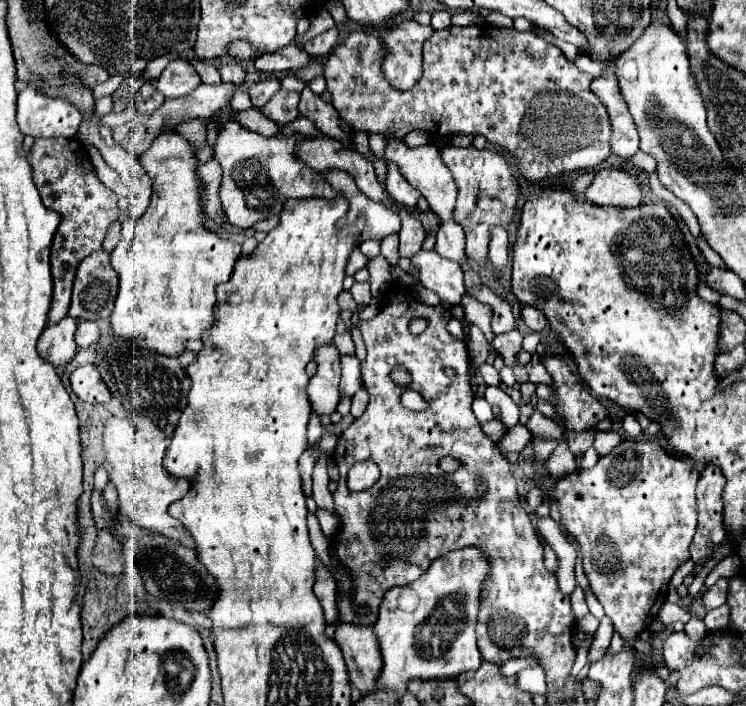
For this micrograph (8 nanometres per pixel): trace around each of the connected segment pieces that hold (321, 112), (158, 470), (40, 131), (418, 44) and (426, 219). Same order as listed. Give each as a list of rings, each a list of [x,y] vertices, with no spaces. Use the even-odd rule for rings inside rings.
[[[304,87],[304,91],[300,93],[298,111],[302,117],[310,119],[324,135],[330,135],[330,137],[340,139],[340,141],[352,141],[352,135],[348,135],[340,129],[338,111],[330,103],[324,103],[320,99],[320,95],[314,95],[310,91],[310,87]]]
[[[110,415],[104,427],[104,467],[114,483],[120,499],[120,511],[128,515],[136,525],[162,533],[168,539],[182,541],[188,535],[184,525],[168,515],[168,505],[178,501],[188,491],[188,479],[174,479],[162,467],[162,455],[166,453],[166,435],[162,429],[144,415]]]
[[[34,87],[18,93],[18,127],[32,137],[74,137],[84,115],[78,107],[64,99],[52,99]]]
[[[404,19],[400,25],[386,27],[382,35],[382,43],[386,47],[386,55],[382,57],[382,73],[394,89],[410,89],[422,77],[422,43],[432,35],[432,31],[432,27],[424,27],[414,19]]]
[[[394,203],[394,205],[398,205],[398,207],[400,207],[400,209],[404,209],[408,215],[412,215],[414,219],[418,219],[418,221],[422,223],[422,227],[424,227],[426,235],[436,233],[436,231],[440,229],[440,225],[442,225],[442,221],[438,219],[438,215],[434,215],[434,211],[432,211],[432,209],[422,211],[422,209],[418,209],[418,207],[402,207],[400,203]]]

